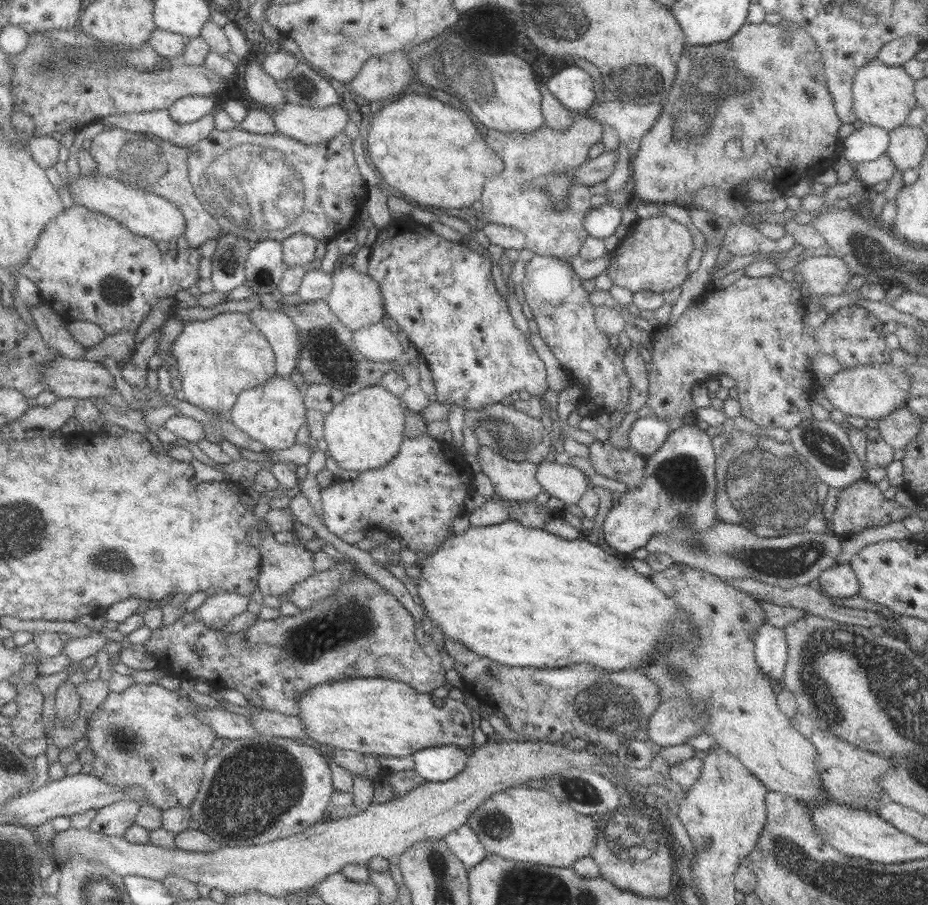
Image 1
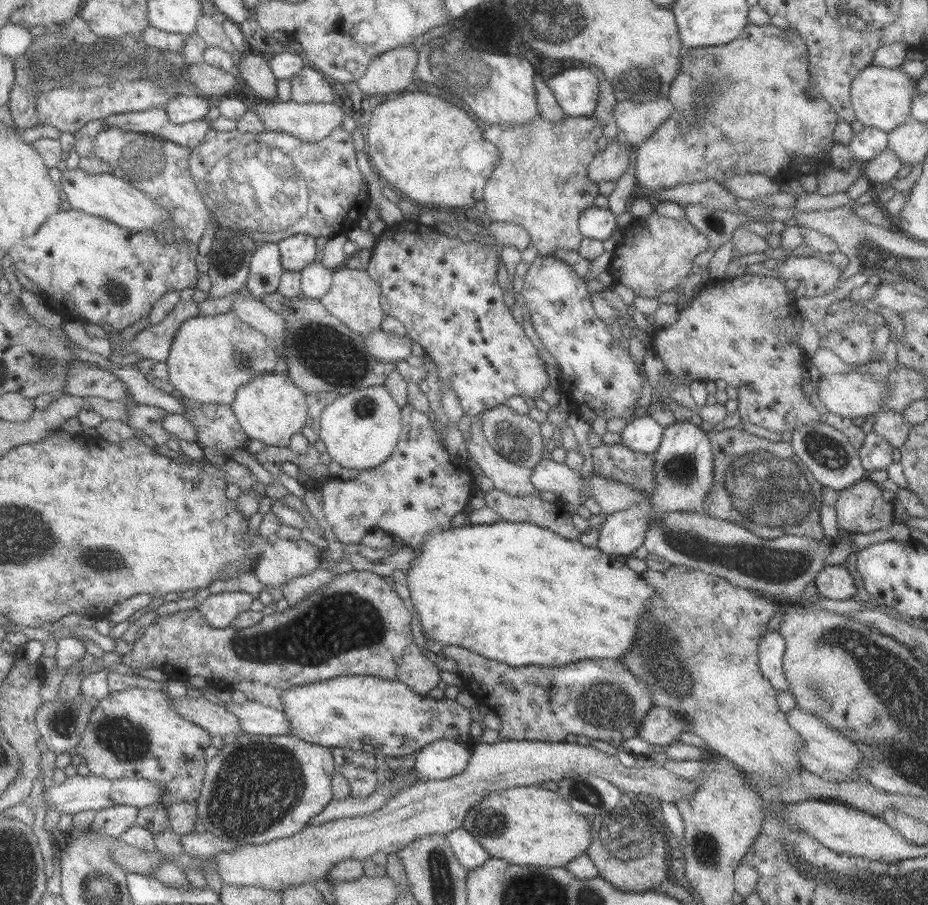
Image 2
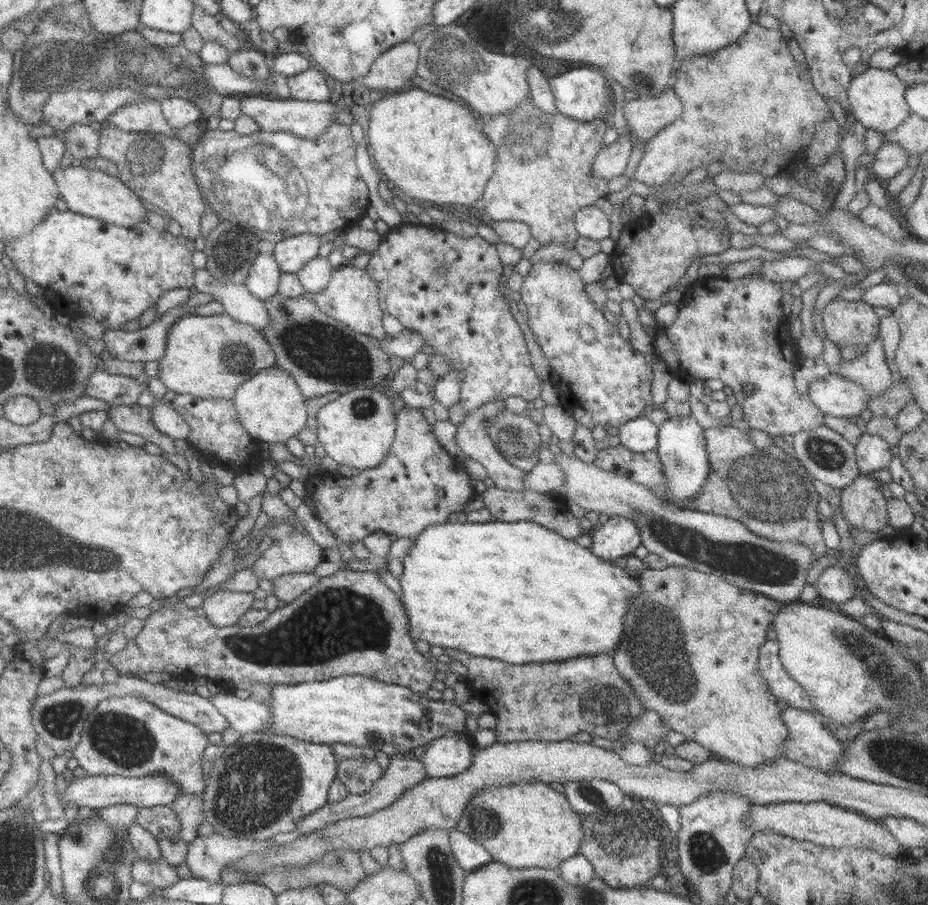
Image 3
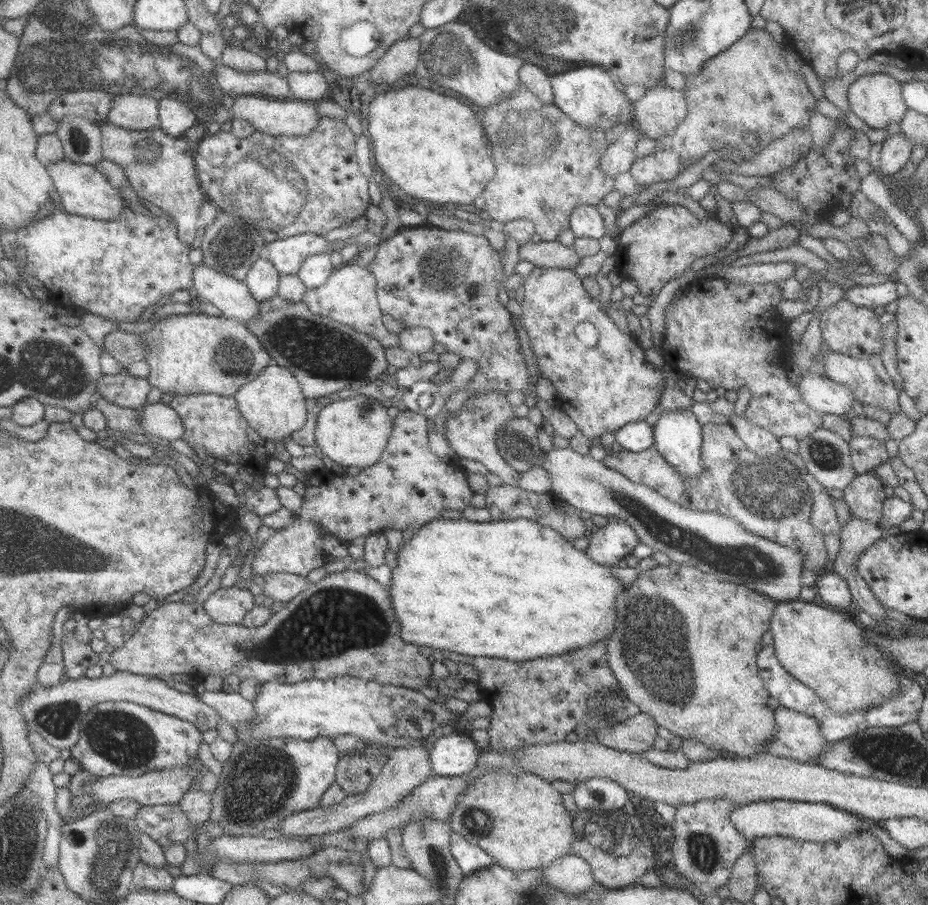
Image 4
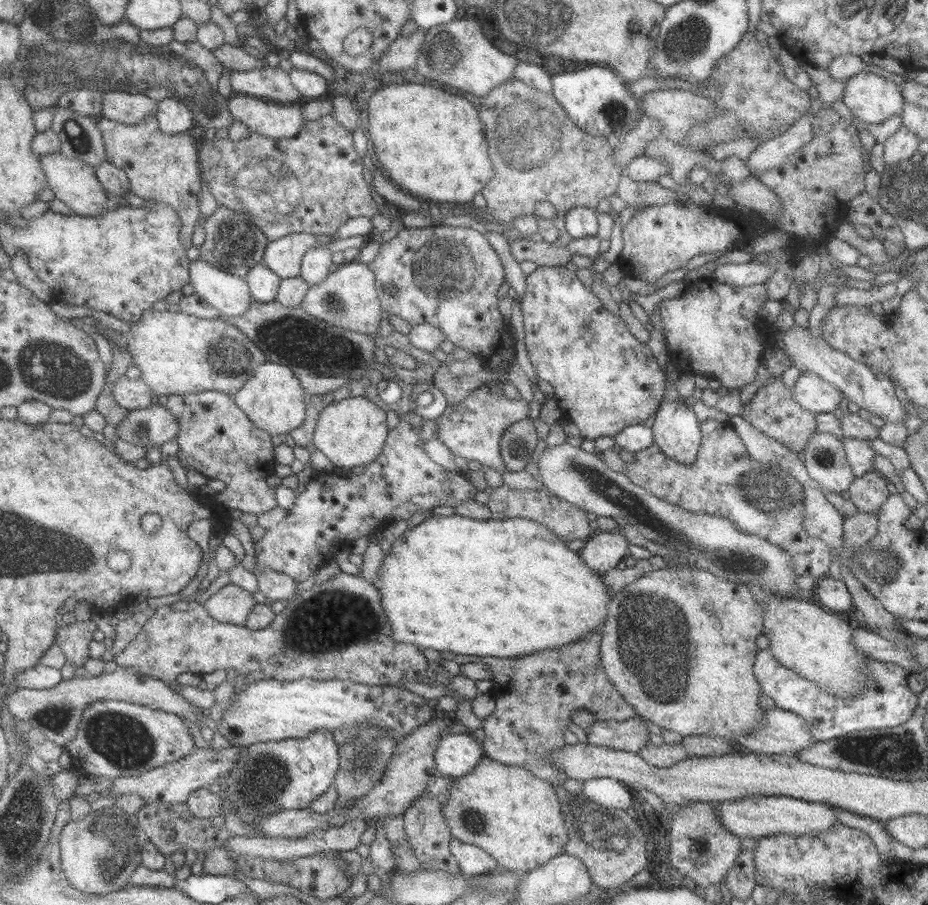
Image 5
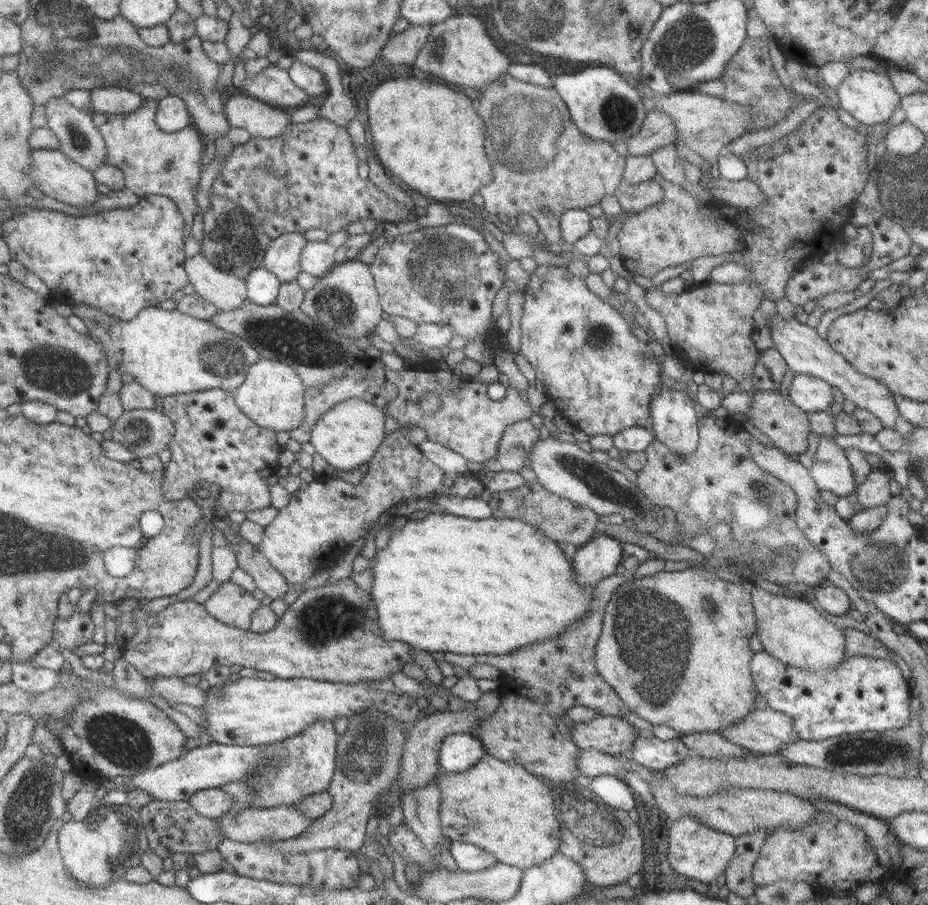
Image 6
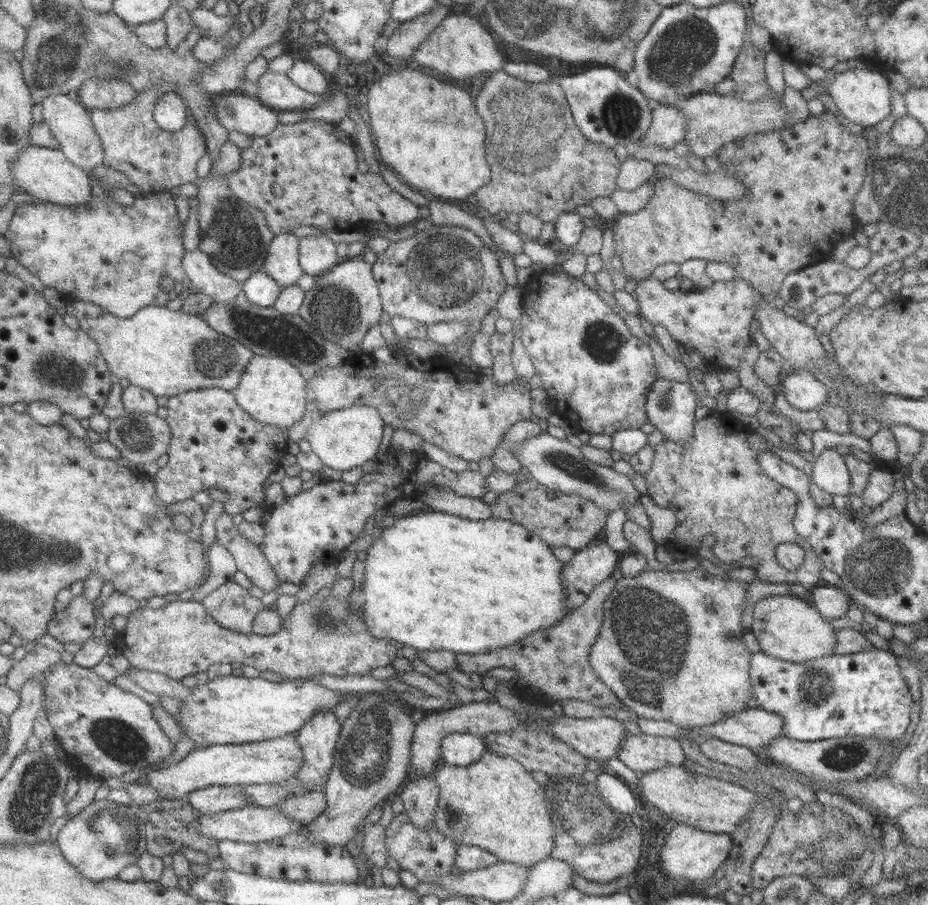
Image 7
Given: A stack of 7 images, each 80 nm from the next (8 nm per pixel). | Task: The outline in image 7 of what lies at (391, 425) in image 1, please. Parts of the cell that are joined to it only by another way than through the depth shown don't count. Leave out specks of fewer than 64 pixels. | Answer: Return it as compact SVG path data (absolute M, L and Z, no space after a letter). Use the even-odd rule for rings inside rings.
M367 405L347 406L341 410L332 410L315 420L308 427L305 439L310 444L312 453L317 455L323 465L343 472L374 460L383 426L383 420L376 408Z

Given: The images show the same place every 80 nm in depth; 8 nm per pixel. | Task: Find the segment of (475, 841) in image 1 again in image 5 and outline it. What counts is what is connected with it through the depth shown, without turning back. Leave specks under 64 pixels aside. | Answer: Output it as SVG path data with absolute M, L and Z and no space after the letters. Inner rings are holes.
M452 838L448 847L457 861L460 872L465 876L474 877L490 873L499 867L495 860L478 846L459 842L456 838Z

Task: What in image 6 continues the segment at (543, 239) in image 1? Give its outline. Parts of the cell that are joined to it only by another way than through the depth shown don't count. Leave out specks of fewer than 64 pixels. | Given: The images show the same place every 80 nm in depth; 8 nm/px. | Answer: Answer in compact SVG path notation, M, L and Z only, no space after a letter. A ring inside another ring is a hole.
M505 73L496 76L486 84L485 88L481 88L481 94L477 98L471 94L471 88L469 90L461 88L461 92L469 92L473 100L473 108L477 110L477 114L487 126L485 154L493 168L493 179L478 190L483 198L481 210L495 216L505 214L512 220L519 215L527 214L537 222L540 232L544 234L546 244L549 244L559 240L558 224L565 210L585 209L598 204L604 196L614 195L616 187L622 180L626 158L619 156L609 142L593 141L581 135L570 118L566 104L552 86L542 87L521 82ZM531 132L535 132L535 138L531 138ZM541 208L547 208L549 212L544 214Z

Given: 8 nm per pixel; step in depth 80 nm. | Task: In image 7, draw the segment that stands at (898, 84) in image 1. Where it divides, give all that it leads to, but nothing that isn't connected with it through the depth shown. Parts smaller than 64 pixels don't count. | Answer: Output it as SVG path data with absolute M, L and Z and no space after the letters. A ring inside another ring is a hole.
M852 68L840 72L830 83L827 83L826 94L832 98L839 112L849 122L859 124L862 128L871 126L875 128L876 124L891 112L888 81L873 70Z

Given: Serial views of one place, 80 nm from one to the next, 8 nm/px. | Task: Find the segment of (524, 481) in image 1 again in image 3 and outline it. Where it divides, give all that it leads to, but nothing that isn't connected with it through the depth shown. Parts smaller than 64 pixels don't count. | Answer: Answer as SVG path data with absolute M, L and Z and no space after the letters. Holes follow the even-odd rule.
M493 399L492 401L481 404L477 409L472 410L473 412L469 412L469 414L465 413L463 422L456 427L454 441L459 447L459 450L467 458L476 460L485 468L487 476L492 479L495 487L505 490L521 491L524 490L522 482L525 478L526 471L509 464L499 454L499 451L494 447L493 441L489 438L488 428L491 427L493 419L504 410L505 403L503 401L503 399Z

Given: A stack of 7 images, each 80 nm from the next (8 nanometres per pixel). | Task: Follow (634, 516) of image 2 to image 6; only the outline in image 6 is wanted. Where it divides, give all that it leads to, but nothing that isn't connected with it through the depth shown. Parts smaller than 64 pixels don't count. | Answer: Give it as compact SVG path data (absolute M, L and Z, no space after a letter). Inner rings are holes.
M596 533L589 542L576 547L570 560L574 581L578 586L594 586L615 572L621 560L620 542L613 537Z

